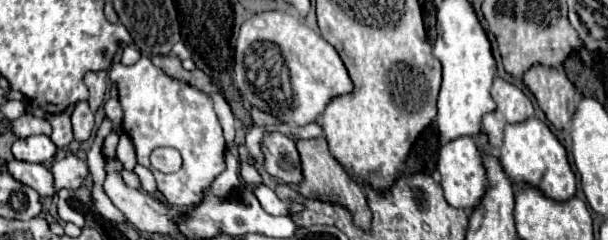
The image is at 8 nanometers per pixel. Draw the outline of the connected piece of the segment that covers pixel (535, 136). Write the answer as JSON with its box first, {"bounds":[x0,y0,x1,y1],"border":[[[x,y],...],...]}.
{"bounds":[499,117,577,201],"border":[[[529,117],[521,123],[509,123],[505,127],[505,139],[499,149],[499,159],[505,173],[513,179],[513,183],[525,181],[537,189],[541,189],[547,197],[555,201],[567,201],[575,195],[577,179],[569,165],[567,151],[549,129],[549,125],[537,117]]]}

